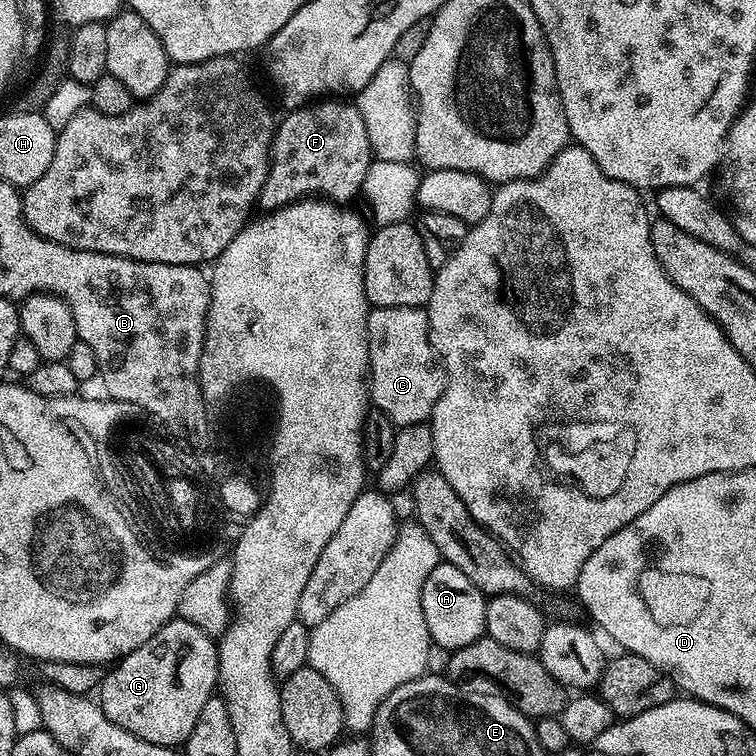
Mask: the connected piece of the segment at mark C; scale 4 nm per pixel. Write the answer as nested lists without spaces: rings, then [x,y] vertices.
[[[386,306],[372,308],[368,314],[368,375],[370,377],[371,407],[382,410],[390,422],[405,428],[411,424],[423,424],[431,421],[434,406],[442,398],[445,374],[430,342],[428,313],[424,308],[410,306]]]

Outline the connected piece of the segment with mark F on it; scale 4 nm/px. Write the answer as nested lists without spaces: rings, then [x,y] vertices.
[[[328,98],[323,102],[312,102],[307,106],[298,108],[287,113],[288,117],[284,121],[277,123],[274,128],[274,135],[272,137],[272,150],[268,162],[268,177],[260,191],[260,198],[258,201],[259,207],[264,210],[275,210],[277,208],[285,208],[288,204],[294,204],[297,201],[303,201],[305,198],[323,198],[325,201],[331,202],[336,206],[344,206],[348,203],[347,200],[352,200],[361,195],[364,183],[366,182],[366,170],[370,170],[373,162],[372,147],[370,146],[370,138],[366,134],[366,122],[362,122],[362,114],[357,110],[355,103],[348,102],[343,104],[343,99]]]

